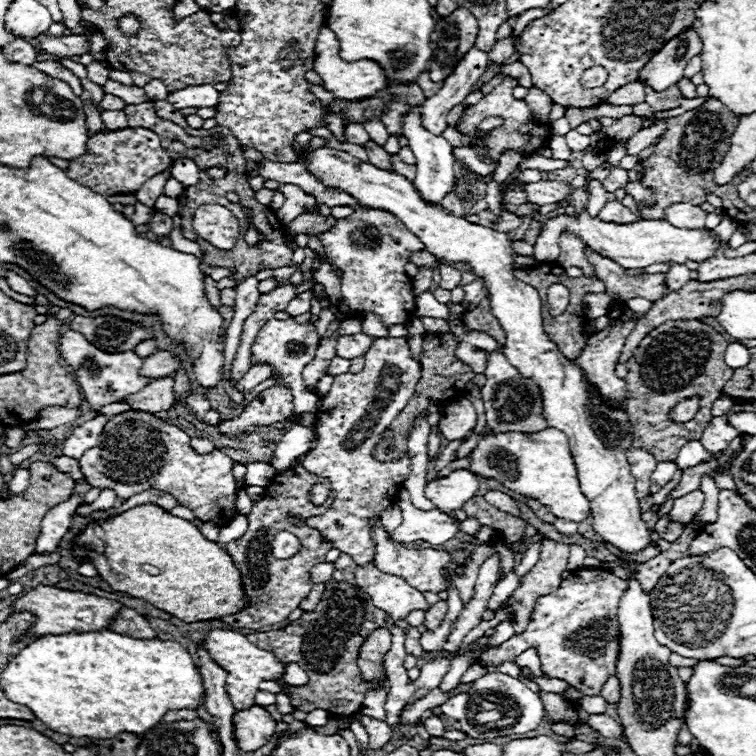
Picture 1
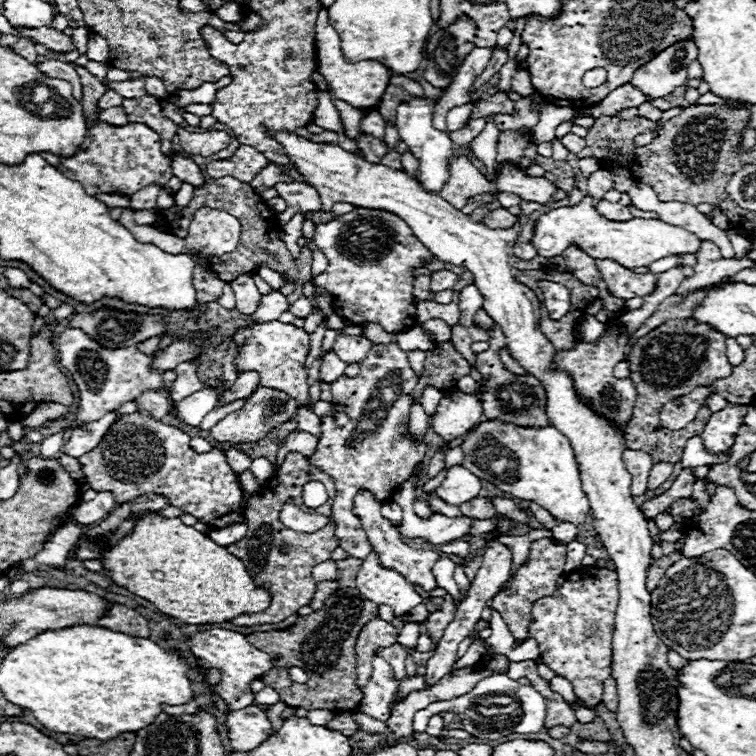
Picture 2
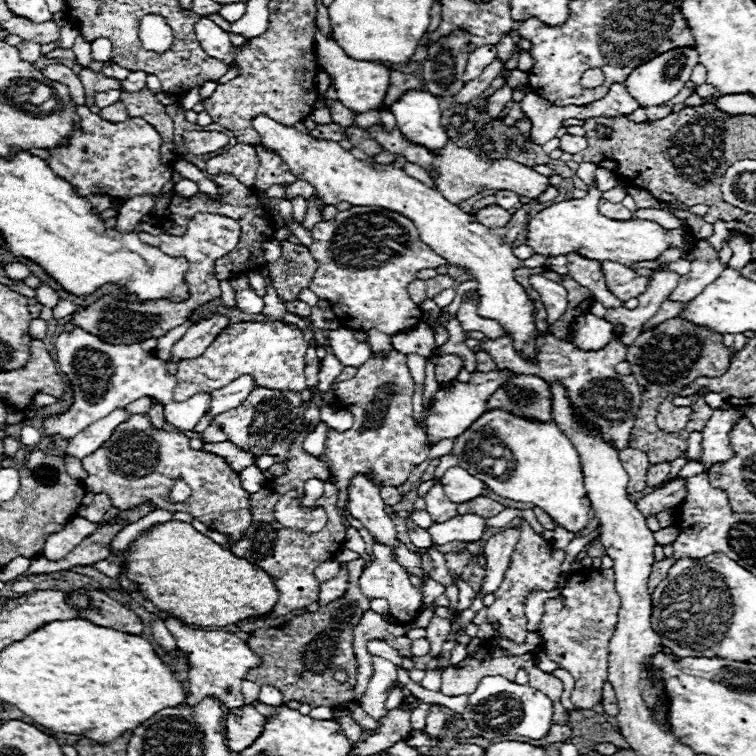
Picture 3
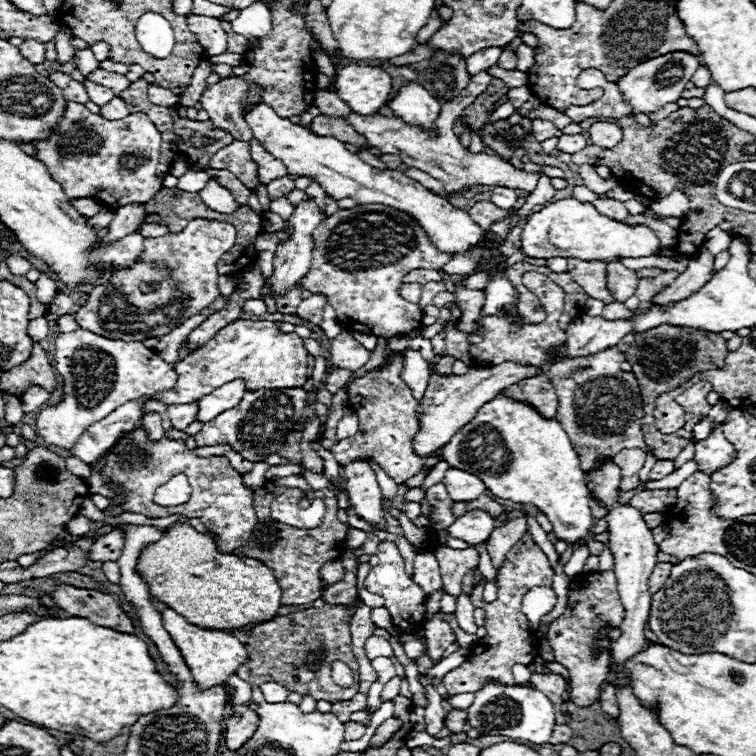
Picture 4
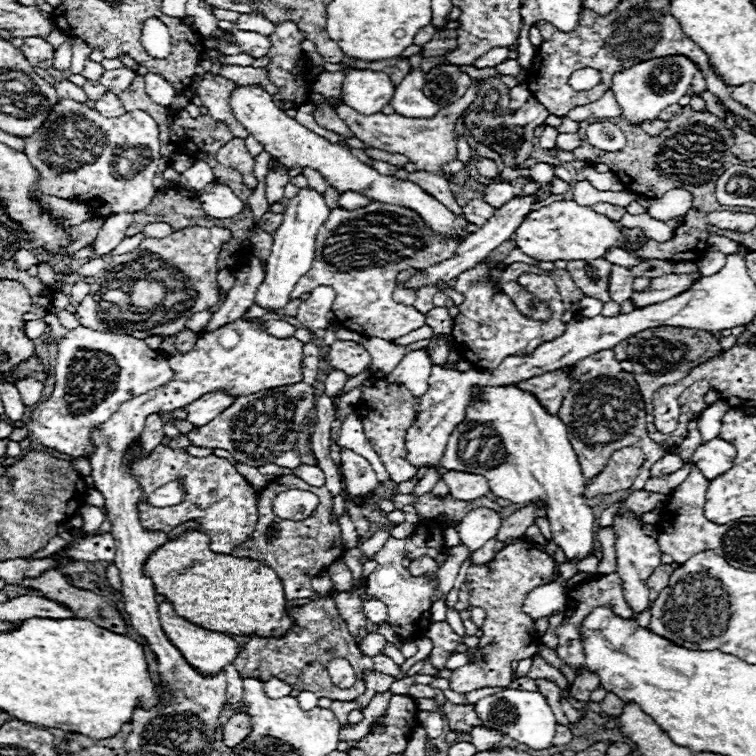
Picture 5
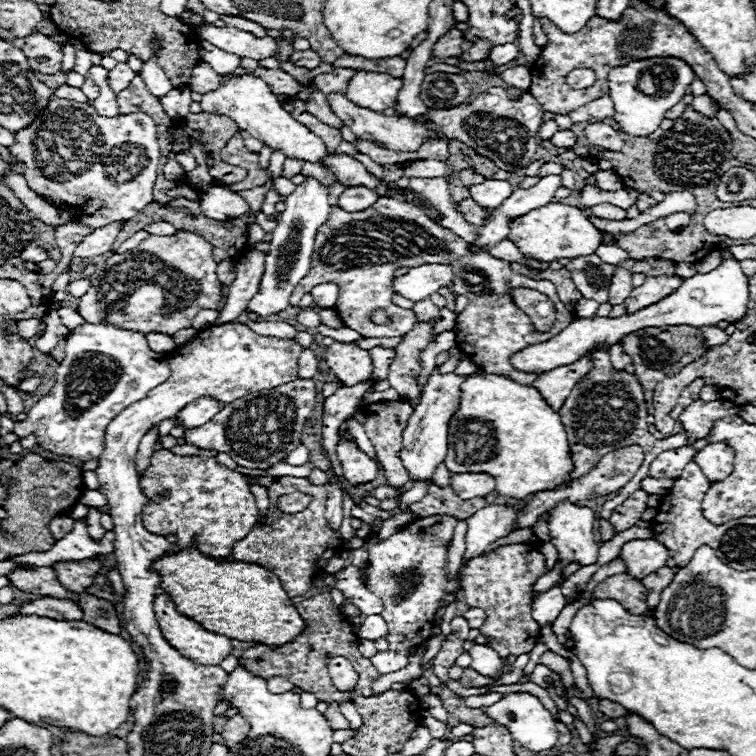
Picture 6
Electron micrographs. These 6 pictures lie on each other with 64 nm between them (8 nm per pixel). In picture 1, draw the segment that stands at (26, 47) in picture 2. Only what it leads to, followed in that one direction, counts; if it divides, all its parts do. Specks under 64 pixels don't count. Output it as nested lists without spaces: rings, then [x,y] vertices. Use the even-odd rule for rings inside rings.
[[[16,38],[12,44],[4,46],[2,50],[4,50],[4,54],[6,54],[10,60],[14,60],[14,62],[24,62],[24,64],[34,64],[34,62],[36,62],[36,54],[38,54],[38,52],[32,48],[32,44],[28,44],[26,40],[20,40],[20,38]]]

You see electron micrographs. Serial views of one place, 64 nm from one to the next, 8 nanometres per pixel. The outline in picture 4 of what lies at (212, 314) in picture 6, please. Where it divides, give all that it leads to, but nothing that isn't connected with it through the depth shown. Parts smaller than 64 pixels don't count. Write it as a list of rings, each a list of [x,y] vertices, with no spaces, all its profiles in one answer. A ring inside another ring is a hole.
[[[196,314],[196,316],[192,316],[190,320],[186,320],[180,328],[176,328],[174,332],[162,336],[160,342],[158,342],[158,346],[156,346],[158,356],[160,356],[162,360],[166,360],[168,364],[172,364],[174,360],[178,360],[178,346],[180,346],[180,342],[184,340],[184,336],[190,334],[192,328],[198,328],[204,320],[206,320],[204,314]]]

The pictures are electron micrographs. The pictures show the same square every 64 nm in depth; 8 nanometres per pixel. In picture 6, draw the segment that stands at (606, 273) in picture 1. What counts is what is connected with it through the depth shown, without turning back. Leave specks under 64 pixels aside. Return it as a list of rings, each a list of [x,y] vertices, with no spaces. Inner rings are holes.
[[[616,268],[612,282],[610,282],[610,296],[608,296],[608,304],[616,306],[616,304],[624,304],[624,300],[630,296],[630,292],[634,290],[632,286],[632,272],[624,270],[624,268]]]

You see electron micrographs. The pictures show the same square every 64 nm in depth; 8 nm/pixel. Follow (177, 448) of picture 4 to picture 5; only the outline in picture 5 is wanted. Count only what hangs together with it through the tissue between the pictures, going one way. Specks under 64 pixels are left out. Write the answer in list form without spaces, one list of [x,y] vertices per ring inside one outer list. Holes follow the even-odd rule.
[[[156,446],[152,450],[152,454],[146,458],[146,460],[140,460],[136,458],[134,464],[132,464],[132,474],[134,478],[138,480],[140,488],[142,488],[142,496],[144,496],[144,504],[140,502],[138,510],[140,510],[140,520],[144,524],[144,528],[148,530],[160,530],[164,534],[172,532],[176,526],[180,524],[186,524],[190,520],[196,520],[200,524],[200,532],[204,532],[208,538],[210,538],[210,548],[212,552],[216,554],[230,554],[234,546],[246,542],[250,538],[250,534],[254,532],[254,526],[258,522],[258,506],[256,506],[256,490],[246,482],[246,478],[226,460],[226,458],[218,458],[218,456],[190,456],[186,454],[182,448],[168,448],[168,446]],[[174,480],[182,480],[184,484],[184,498],[180,504],[176,506],[164,506],[164,508],[156,508],[156,506],[150,506],[146,502],[146,498],[160,486],[168,484],[168,482],[174,482]]]

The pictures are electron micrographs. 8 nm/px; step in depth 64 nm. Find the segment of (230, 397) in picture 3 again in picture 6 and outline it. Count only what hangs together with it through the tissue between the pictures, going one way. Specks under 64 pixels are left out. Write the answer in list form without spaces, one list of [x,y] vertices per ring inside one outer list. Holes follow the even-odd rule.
[[[202,398],[202,400],[188,404],[188,408],[182,408],[174,418],[178,420],[180,426],[190,430],[190,428],[198,428],[198,426],[206,424],[208,420],[212,420],[212,416],[218,414],[222,408],[224,408],[222,404],[218,404],[210,398]]]

